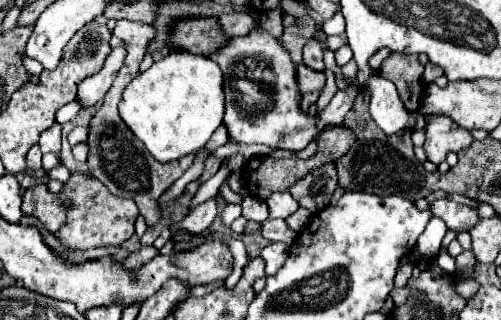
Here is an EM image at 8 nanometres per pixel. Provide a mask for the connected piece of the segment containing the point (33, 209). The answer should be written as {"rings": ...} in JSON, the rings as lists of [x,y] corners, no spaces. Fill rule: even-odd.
{"rings":[[[45,183],[25,189],[23,193],[23,213],[35,215],[49,231],[61,229],[65,225],[65,201],[53,195]]]}

